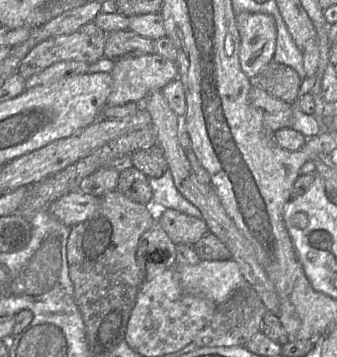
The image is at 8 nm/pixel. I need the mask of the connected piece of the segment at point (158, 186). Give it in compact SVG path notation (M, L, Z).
M169 170L159 178L149 178L149 184L153 192L151 207L155 212L160 209L174 209L203 219L200 210L178 191Z

